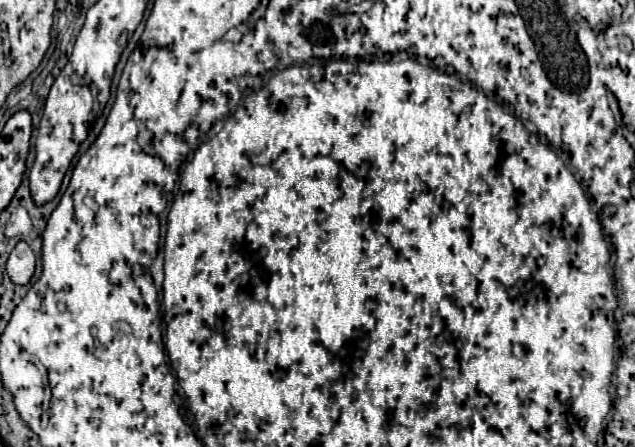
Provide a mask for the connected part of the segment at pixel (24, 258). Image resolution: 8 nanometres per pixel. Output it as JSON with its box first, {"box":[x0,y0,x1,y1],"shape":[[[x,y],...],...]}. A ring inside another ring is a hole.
{"box":[6,244,36,284],"shape":[[[18,244],[8,258],[6,270],[8,270],[8,276],[12,278],[14,284],[28,284],[34,274],[34,266],[36,266],[36,260],[34,260],[30,246]]]}

